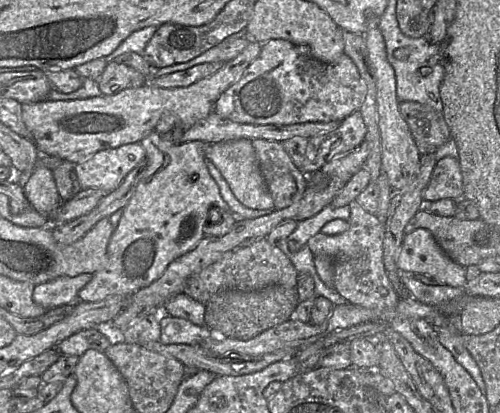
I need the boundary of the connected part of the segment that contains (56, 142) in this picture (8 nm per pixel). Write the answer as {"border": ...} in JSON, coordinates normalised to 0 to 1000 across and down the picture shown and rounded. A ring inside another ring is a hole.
{"border":[[[500,97],[490,119],[452,150],[438,169],[376,211],[318,213],[290,201],[276,213],[250,215],[234,228],[156,242],[44,249],[44,288],[82,375],[102,375],[146,397],[178,385],[192,368],[280,344],[324,278],[350,276],[368,315],[412,286],[428,266],[436,235],[472,201],[490,167],[520,131],[522,107]]]}

